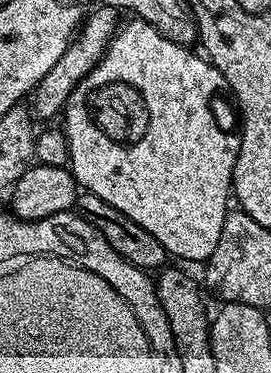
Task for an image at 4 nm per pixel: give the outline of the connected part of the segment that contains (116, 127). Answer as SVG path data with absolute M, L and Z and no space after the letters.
M134 17L133 22L129 22L120 27L114 34L109 46L105 49L105 54L91 68L91 72L75 88L75 92L69 98L69 103L63 111L63 129L65 139L69 144L69 166L73 171L73 176L77 180L78 187L82 191L99 196L99 200L107 200L107 204L112 204L114 208L119 208L119 212L131 216L135 224L147 228L159 244L163 244L166 255L182 258L185 262L204 263L215 252L215 244L219 244L219 236L223 232L223 224L231 207L231 191L233 188L233 169L239 156L241 147L240 137L229 130L224 130L217 123L217 118L213 115L213 97L217 94L217 89L222 89L223 79L221 73L214 68L213 63L200 53L192 54L189 46L181 46L175 40L167 40L151 24L147 24L142 18Z

